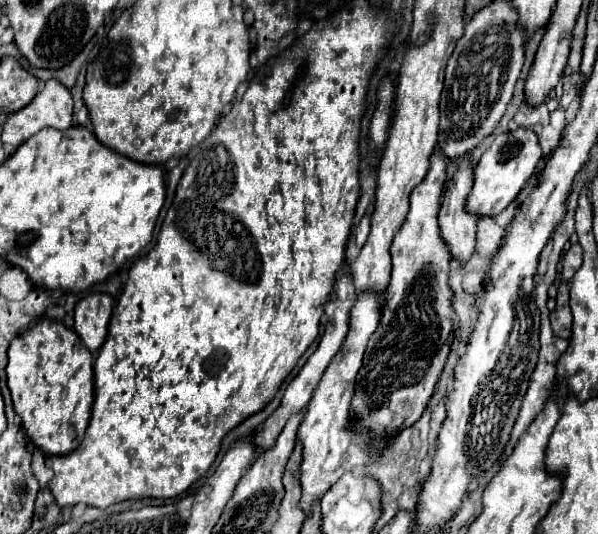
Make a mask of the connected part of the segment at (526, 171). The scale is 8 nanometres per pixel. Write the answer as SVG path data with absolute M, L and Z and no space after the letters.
M517 127L513 131L497 135L493 145L485 151L475 167L475 183L467 197L467 209L477 215L499 215L525 187L529 177L541 159L541 145L535 131L527 127Z

